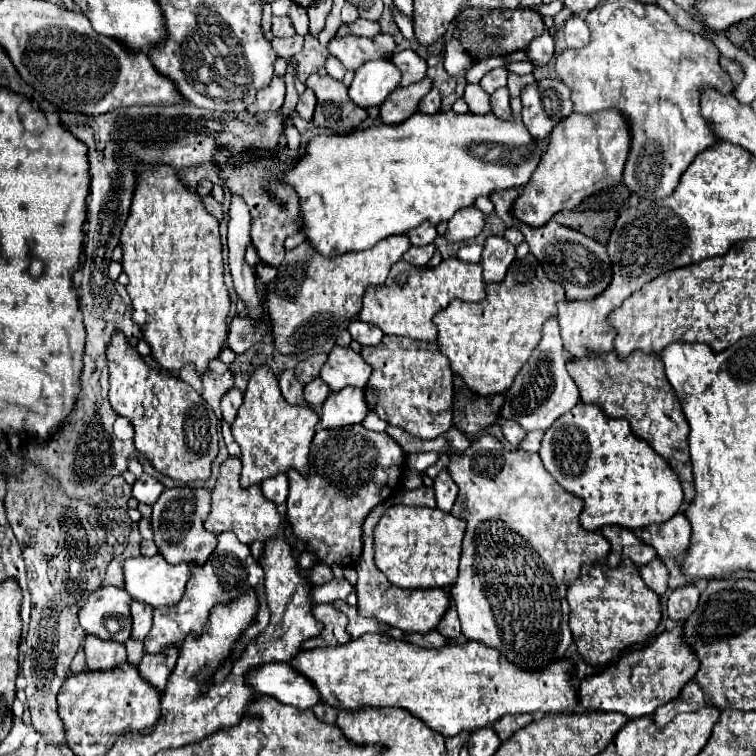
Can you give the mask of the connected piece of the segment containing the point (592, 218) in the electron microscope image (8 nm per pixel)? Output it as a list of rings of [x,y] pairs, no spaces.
[[[562,210],[554,216],[556,222],[578,230],[582,234],[586,234],[588,238],[606,244],[610,238],[610,232],[618,220],[618,212],[614,210],[602,210],[602,212],[594,212],[594,210]]]

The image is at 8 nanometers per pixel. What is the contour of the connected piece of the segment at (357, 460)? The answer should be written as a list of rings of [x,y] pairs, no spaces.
[[[352,424],[344,428],[318,430],[312,440],[310,450],[310,472],[302,476],[298,470],[288,470],[290,494],[286,500],[286,518],[294,530],[294,534],[302,540],[308,540],[308,548],[318,556],[318,562],[332,566],[334,562],[340,566],[356,564],[362,554],[362,524],[368,512],[386,500],[396,488],[400,474],[404,470],[404,452],[396,440],[392,440],[386,432],[366,430],[362,424]]]

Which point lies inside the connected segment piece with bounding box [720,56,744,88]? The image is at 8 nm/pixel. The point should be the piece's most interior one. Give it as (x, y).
(734, 71)

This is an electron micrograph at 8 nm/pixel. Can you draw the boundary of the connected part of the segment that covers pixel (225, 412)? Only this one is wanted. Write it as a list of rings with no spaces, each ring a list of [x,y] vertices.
[[[230,388],[224,396],[222,396],[222,416],[228,424],[234,422],[234,416],[238,412],[242,404],[242,392],[238,388]]]

